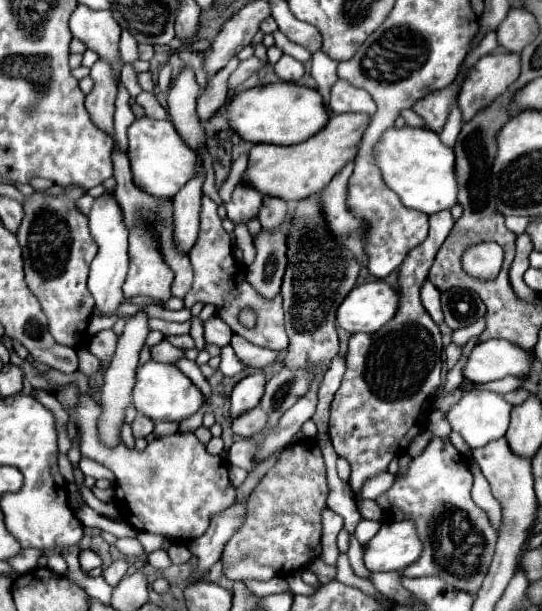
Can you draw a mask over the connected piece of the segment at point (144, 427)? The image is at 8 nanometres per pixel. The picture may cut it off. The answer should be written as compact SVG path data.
M138 413L136 419L132 421L132 431L134 431L134 435L138 435L138 437L146 437L146 435L150 435L150 433L154 431L154 421L152 421L150 417Z

